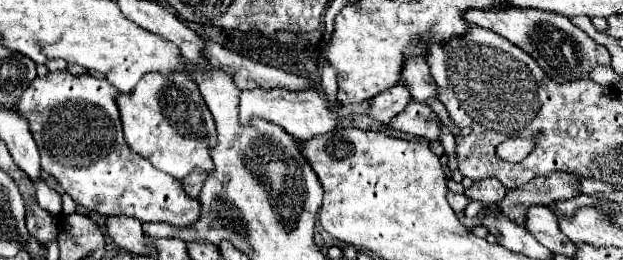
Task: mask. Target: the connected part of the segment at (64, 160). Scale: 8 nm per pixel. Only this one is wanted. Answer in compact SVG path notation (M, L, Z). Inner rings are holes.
M64 69L64 71L50 71L44 77L36 77L30 83L30 87L24 91L24 95L18 99L16 107L30 123L30 131L42 155L42 171L50 173L78 205L90 211L96 211L100 215L106 215L106 217L128 215L128 217L140 219L142 223L166 223L172 227L192 227L200 215L200 199L188 195L178 179L174 179L172 175L166 175L164 171L156 171L156 167L150 161L134 155L130 147L126 147L118 105L114 103L116 97L118 97L118 91L110 87L106 79L96 79L90 73L72 75ZM56 123L60 129L60 133L56 133L58 137L44 133ZM62 139L66 139L66 145L60 145Z

